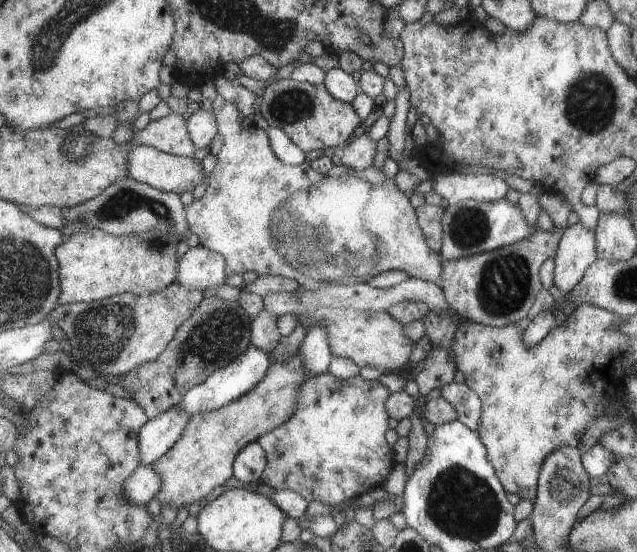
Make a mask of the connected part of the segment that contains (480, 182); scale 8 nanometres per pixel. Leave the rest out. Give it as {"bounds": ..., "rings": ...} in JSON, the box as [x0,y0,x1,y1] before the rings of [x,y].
{"bounds":[433,173,508,204],"rings":[[[448,173],[434,176],[433,189],[446,204],[456,204],[472,199],[478,202],[500,200],[508,192],[508,184],[494,174]]]}

